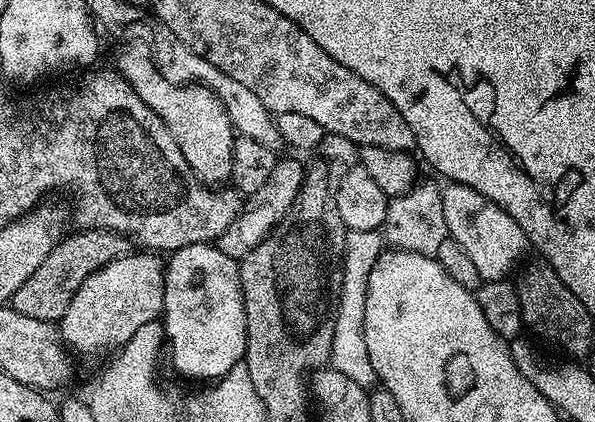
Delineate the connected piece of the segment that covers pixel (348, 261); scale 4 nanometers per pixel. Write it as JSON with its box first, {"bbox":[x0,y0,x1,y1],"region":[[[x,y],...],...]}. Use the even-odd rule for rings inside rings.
{"bbox":[331,229,386,390],"region":[[[375,229],[370,231],[351,231],[344,248],[344,270],[342,271],[342,291],[338,303],[338,315],[334,319],[334,339],[332,340],[331,368],[342,371],[349,379],[354,379],[366,390],[377,384],[374,363],[370,363],[370,351],[366,349],[364,320],[366,319],[366,283],[370,283],[370,271],[378,263],[380,254],[385,252],[386,245]]]}

